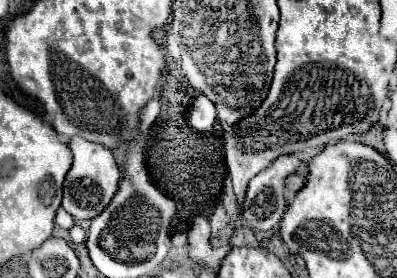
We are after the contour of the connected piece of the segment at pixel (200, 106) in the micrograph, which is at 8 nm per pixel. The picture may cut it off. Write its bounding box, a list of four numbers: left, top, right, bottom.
[190,96,216,130]

